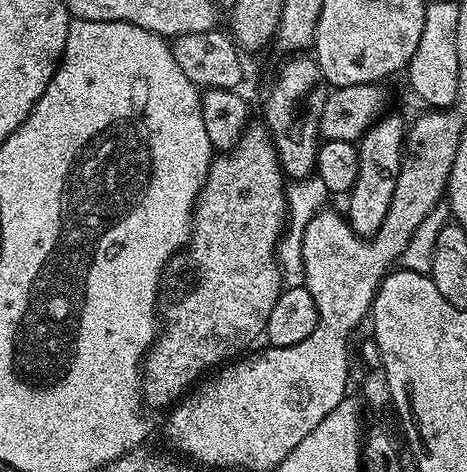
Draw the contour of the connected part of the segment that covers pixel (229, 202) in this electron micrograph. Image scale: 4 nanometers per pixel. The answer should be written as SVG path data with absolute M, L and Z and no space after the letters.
M249 125L231 152L213 157L208 179L196 200L188 245L168 263L163 275L158 295L162 329L148 347L142 363L142 393L149 407L168 408L179 402L189 393L191 382L199 383L213 368L223 367L229 360L243 355L247 351L244 349L263 335L282 289L278 247L287 216L286 175L280 168L272 135L263 125Z

